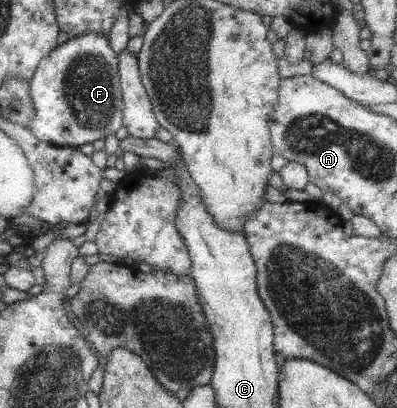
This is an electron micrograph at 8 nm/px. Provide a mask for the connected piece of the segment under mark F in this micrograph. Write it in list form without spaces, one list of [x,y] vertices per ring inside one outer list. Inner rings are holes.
[[[94,32],[70,37],[58,45],[50,55],[42,58],[34,76],[28,81],[35,110],[27,127],[29,132],[36,139],[58,147],[79,147],[115,135],[123,127],[124,110],[118,64],[118,55],[112,51],[108,38]]]

